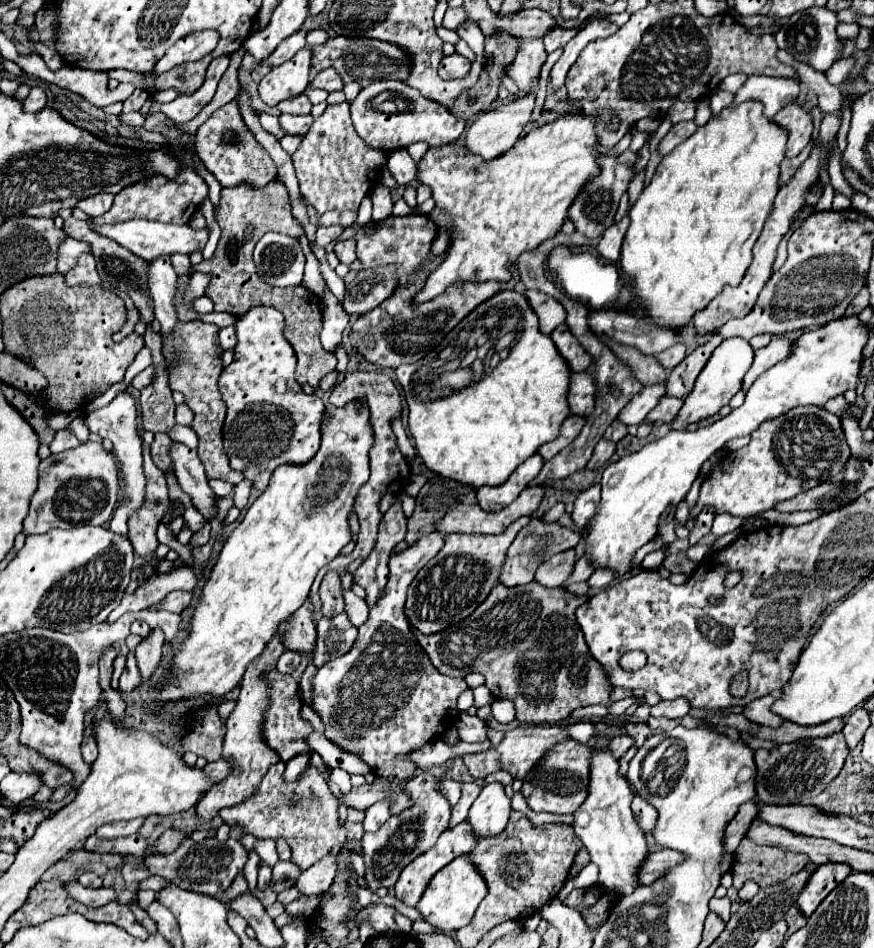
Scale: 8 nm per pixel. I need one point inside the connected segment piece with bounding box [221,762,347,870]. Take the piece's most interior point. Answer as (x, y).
(311, 827)

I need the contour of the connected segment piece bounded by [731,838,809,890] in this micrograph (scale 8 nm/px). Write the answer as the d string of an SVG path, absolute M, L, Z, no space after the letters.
M745 838L735 850L735 862L731 866L733 886L739 890L747 880L753 880L759 884L759 888L767 888L779 880L787 880L805 868L807 862L807 856L783 852L771 846L757 846Z

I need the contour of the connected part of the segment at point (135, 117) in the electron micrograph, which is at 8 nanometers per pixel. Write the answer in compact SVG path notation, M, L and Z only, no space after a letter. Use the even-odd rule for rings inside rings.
M129 112L129 114L119 114L119 120L121 120L121 124L125 124L125 126L143 126L143 122L145 122L145 116L141 114L141 112Z

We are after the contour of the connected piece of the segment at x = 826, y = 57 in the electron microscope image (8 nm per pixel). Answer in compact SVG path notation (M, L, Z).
M809 8L803 12L797 12L789 18L787 24L781 26L781 30L775 34L775 42L781 50L787 50L795 60L805 62L817 72L827 72L835 60L839 60L843 40L835 32L837 28L837 16L835 12L827 8Z

